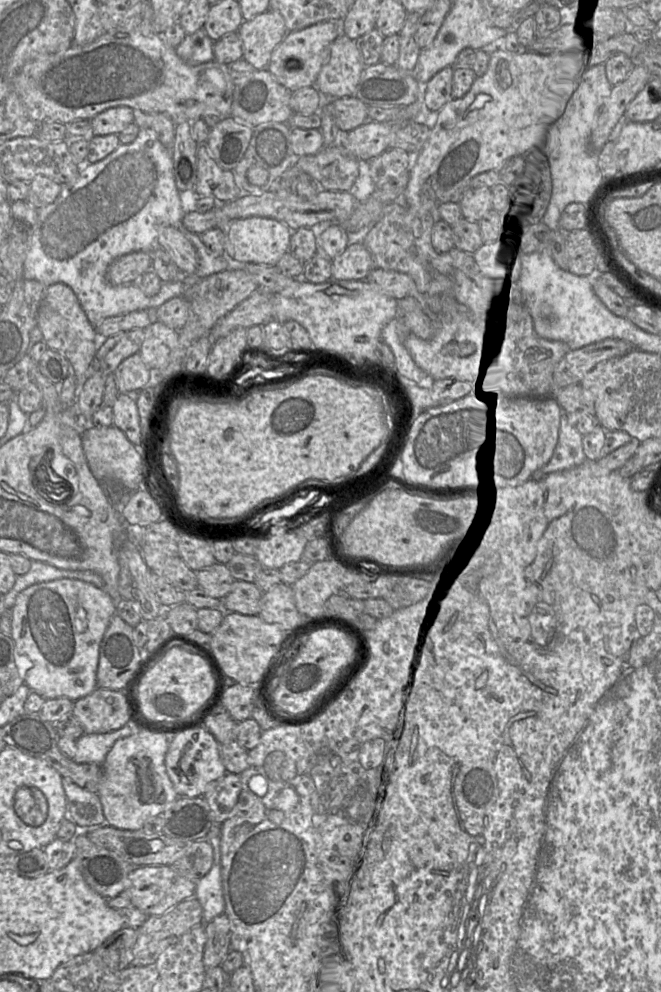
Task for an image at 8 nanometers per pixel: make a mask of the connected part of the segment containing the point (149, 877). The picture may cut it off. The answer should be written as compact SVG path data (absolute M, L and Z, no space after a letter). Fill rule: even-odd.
M170 865L136 867L130 874L130 886L121 895L147 916L160 916L185 899L195 896L196 881L178 874Z

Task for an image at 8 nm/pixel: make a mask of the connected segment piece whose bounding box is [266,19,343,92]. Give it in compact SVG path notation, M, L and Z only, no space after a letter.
M343 19L319 22L296 31L288 31L271 54L267 70L291 92L314 86L331 43L343 34Z

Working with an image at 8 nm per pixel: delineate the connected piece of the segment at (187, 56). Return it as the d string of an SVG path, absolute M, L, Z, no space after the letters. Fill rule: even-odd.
M202 28L195 33L187 34L175 48L175 51L186 63L192 65L203 64L214 61L214 42Z

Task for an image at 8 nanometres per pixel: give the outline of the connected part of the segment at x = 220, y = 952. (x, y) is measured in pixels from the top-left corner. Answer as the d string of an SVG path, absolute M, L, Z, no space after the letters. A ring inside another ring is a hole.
M221 914L205 924L207 941L203 963L206 968L220 966L231 951L231 929L226 915Z

